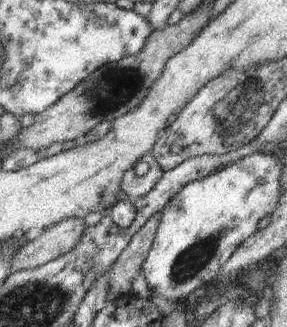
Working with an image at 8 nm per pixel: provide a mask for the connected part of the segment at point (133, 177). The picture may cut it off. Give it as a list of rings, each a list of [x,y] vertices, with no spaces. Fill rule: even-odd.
[[[150,153],[142,155],[142,157],[138,159],[138,162],[144,162],[148,165],[149,169],[146,175],[139,177],[134,173],[134,169],[128,169],[128,171],[124,173],[120,185],[121,191],[128,195],[130,199],[144,197],[146,193],[150,193],[156,186],[156,183],[158,183],[158,179],[160,179],[164,173],[158,161],[156,161]]]

